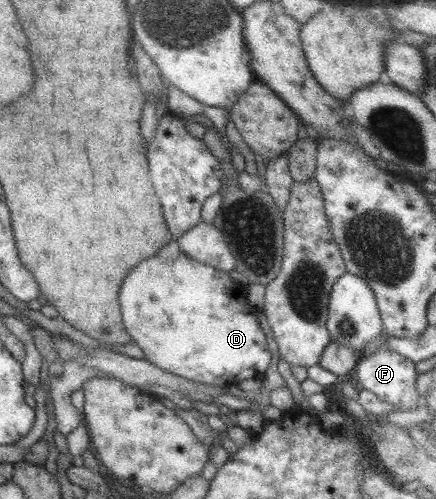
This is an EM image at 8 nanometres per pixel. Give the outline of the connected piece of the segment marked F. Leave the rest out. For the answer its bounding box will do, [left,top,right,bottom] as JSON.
[354,347,418,411]

